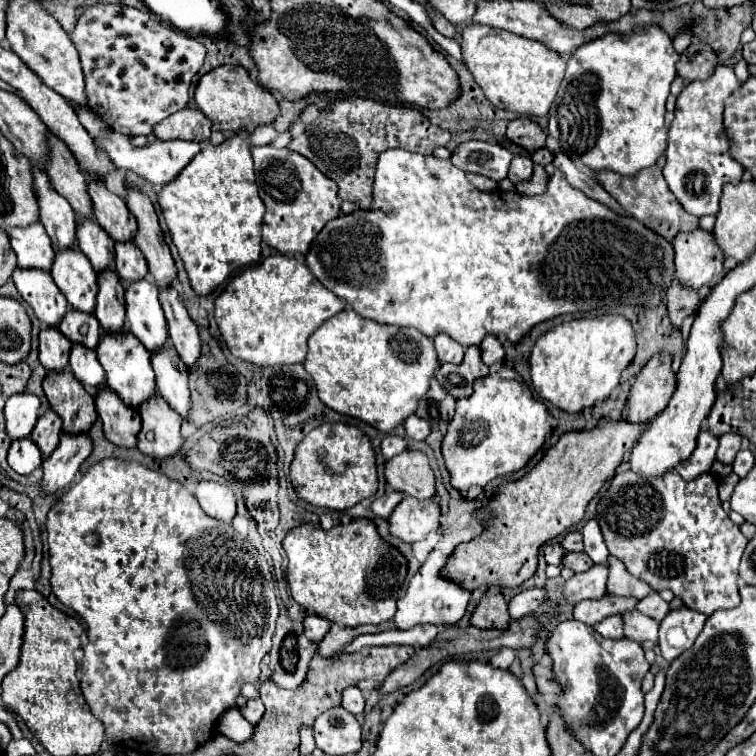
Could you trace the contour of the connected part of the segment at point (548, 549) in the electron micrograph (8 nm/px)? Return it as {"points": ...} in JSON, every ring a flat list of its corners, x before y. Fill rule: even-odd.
{"points":[[548,543,548,545,544,545,544,557,546,557,546,561,548,563,552,563,552,565,562,565,562,557,564,557,564,547,560,545,560,543]]}

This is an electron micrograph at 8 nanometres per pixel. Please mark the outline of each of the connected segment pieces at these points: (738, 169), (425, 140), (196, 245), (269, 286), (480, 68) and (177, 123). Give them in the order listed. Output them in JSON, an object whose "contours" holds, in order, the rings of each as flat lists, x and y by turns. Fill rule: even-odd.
{"contours":[[[718,65,710,79,688,83,678,95,674,121,668,129,664,177,676,201,690,215,716,215,722,187,726,183,738,185,742,181,744,167,728,155,728,139,722,127,724,101,728,95,732,95,732,91,736,91,738,85,740,81,736,79,734,71,726,65]],[[342,97,326,109,306,105,300,117,290,125,292,141,288,149,310,159,324,175,338,183,338,195,342,201,352,201,360,209,368,209,372,203,372,183,376,171,376,159,380,151,392,147,404,147,408,151,432,155,432,151,450,141,450,133,432,125,414,107,390,107,376,103,368,97]],[[238,131,220,145,206,143,184,171,158,193,172,241,198,295,212,293,228,277,260,259,264,203,258,195,250,133]],[[270,255,262,263,248,267,240,275,236,275,224,293,216,299,216,323,220,333,230,349,230,353,248,363,268,367,268,365,292,365,302,363,308,353,308,337,330,317,346,309,346,301,338,299,332,291,328,291,306,263,288,255]],[[478,23,464,29,462,55,464,65,474,75,474,81,496,107,528,117,548,115,566,71,564,59,556,51,544,47,540,41,528,41,526,37]],[[190,107,166,117,154,127,154,135,160,141,186,139,186,141,202,143,210,139,210,133,212,133,210,119,200,109,190,109]]]}

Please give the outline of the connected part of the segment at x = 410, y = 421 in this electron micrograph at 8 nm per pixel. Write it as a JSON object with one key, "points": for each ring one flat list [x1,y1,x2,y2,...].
{"points":[[410,415,406,421,404,421,404,429,406,429,406,435,414,441,424,441,430,433,430,427,424,419,416,417,416,415]]}

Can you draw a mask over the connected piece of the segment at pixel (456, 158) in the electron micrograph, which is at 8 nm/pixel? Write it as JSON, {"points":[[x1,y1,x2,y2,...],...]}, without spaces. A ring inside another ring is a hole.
{"points":[[464,141,454,149,452,161,466,173,480,173,500,181,508,173,512,153,498,143]]}

